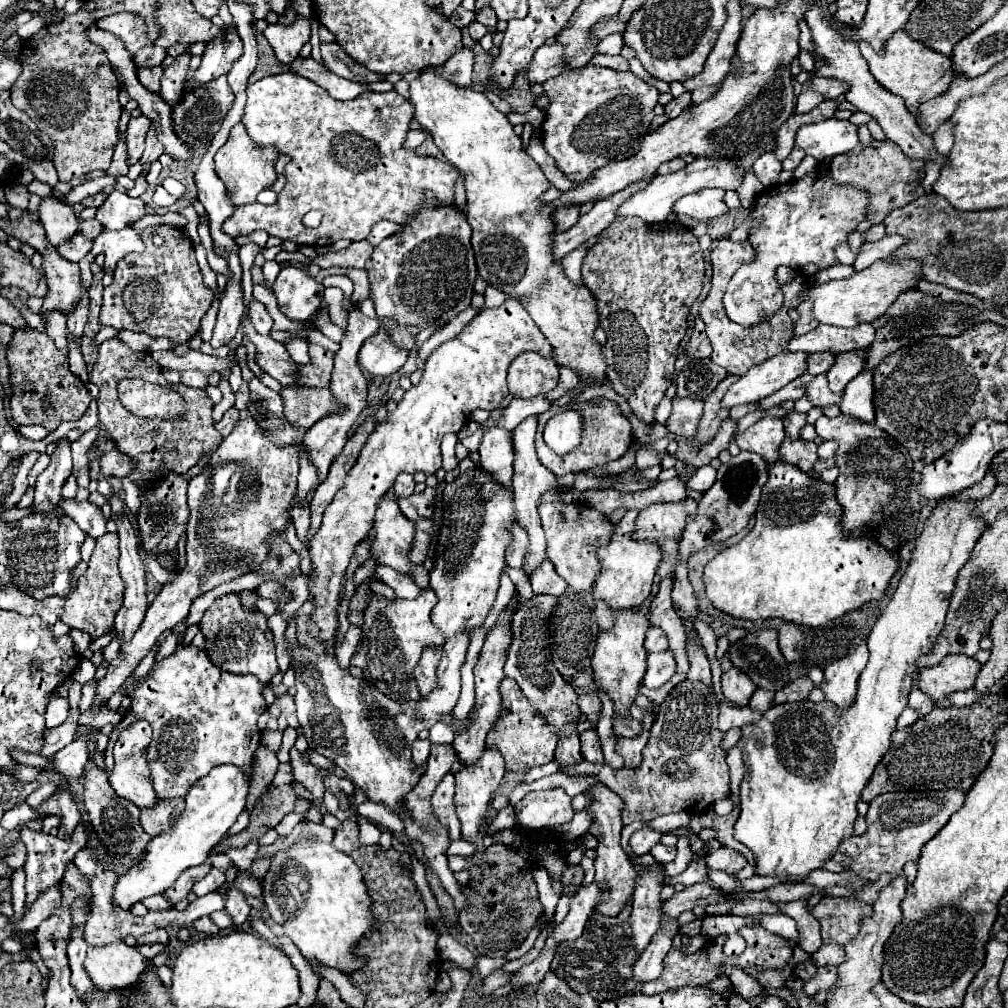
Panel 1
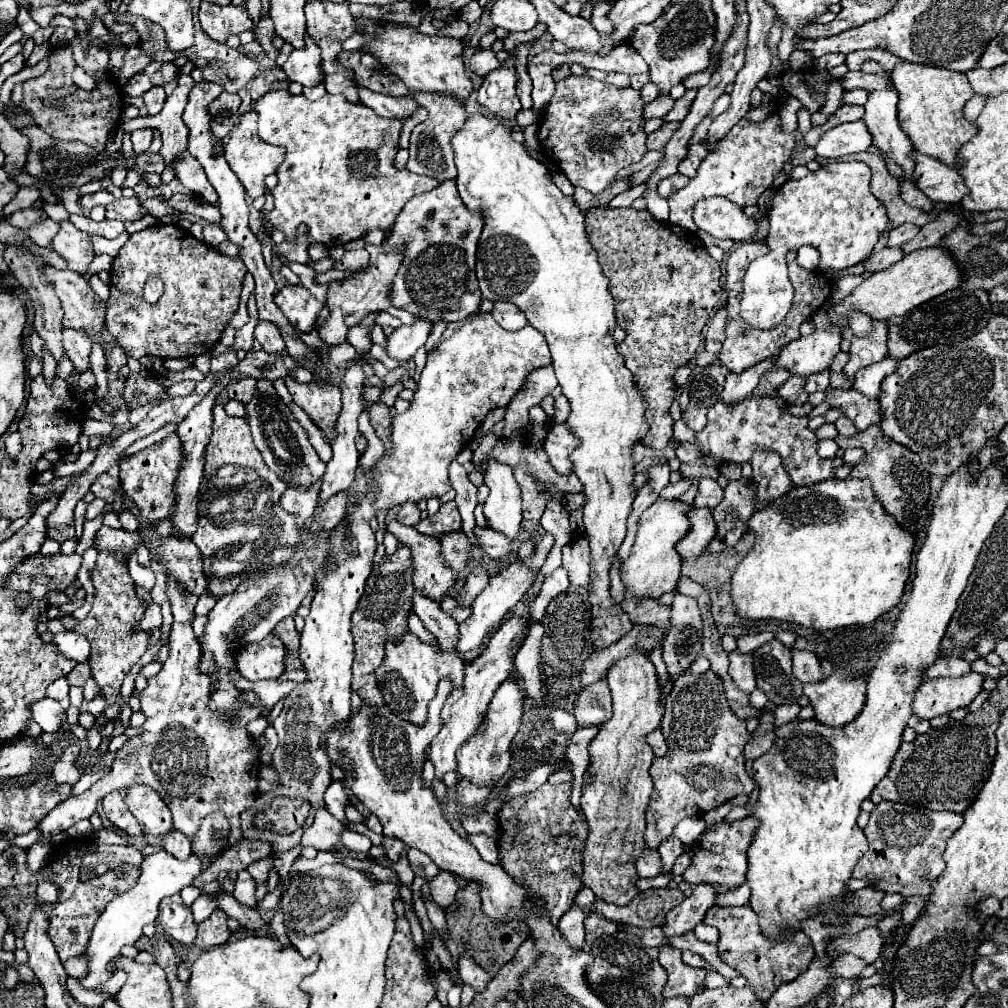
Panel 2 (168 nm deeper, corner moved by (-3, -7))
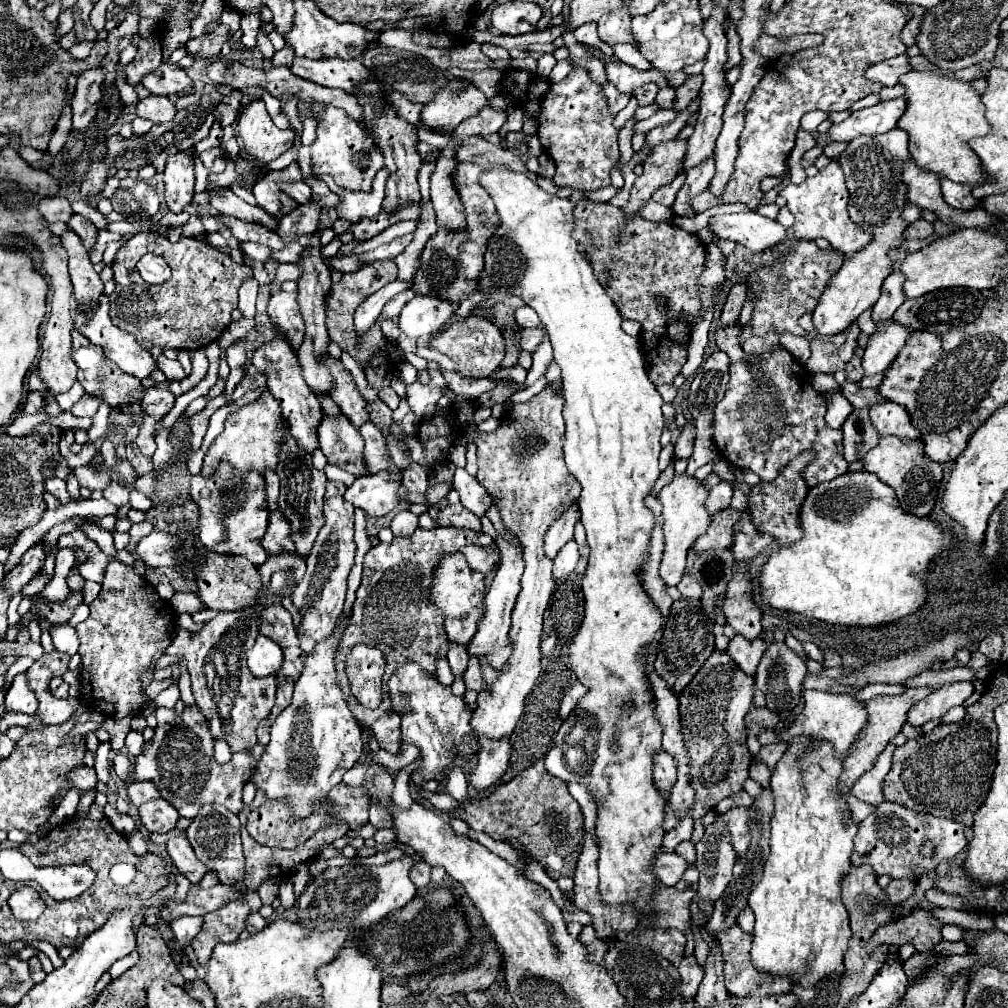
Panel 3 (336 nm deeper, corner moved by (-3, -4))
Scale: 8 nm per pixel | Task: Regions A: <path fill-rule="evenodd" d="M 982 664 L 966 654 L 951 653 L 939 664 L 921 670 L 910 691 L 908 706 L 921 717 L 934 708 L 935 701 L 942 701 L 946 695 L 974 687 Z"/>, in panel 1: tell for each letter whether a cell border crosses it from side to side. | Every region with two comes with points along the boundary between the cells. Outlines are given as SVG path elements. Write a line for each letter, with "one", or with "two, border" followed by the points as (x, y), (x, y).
A: two, border (915, 685), (925, 693), (934, 701)

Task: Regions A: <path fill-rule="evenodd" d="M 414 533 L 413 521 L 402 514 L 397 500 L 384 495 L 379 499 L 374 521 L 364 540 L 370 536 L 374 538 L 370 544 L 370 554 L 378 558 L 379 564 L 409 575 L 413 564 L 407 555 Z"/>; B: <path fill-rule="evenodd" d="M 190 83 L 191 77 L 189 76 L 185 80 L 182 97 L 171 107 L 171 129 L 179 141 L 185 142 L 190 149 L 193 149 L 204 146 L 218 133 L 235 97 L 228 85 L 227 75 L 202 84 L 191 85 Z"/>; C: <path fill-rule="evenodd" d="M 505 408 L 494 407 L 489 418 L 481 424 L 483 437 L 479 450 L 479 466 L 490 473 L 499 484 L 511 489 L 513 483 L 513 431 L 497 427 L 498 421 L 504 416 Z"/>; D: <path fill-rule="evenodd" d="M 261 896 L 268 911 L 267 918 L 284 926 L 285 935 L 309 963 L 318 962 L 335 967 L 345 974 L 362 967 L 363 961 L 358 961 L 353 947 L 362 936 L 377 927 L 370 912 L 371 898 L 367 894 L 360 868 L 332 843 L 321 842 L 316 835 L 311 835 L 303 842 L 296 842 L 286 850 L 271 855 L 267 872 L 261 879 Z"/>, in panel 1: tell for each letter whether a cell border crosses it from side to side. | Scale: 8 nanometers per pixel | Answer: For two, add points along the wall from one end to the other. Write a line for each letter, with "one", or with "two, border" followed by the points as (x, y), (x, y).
A: one
B: one
C: one
D: one

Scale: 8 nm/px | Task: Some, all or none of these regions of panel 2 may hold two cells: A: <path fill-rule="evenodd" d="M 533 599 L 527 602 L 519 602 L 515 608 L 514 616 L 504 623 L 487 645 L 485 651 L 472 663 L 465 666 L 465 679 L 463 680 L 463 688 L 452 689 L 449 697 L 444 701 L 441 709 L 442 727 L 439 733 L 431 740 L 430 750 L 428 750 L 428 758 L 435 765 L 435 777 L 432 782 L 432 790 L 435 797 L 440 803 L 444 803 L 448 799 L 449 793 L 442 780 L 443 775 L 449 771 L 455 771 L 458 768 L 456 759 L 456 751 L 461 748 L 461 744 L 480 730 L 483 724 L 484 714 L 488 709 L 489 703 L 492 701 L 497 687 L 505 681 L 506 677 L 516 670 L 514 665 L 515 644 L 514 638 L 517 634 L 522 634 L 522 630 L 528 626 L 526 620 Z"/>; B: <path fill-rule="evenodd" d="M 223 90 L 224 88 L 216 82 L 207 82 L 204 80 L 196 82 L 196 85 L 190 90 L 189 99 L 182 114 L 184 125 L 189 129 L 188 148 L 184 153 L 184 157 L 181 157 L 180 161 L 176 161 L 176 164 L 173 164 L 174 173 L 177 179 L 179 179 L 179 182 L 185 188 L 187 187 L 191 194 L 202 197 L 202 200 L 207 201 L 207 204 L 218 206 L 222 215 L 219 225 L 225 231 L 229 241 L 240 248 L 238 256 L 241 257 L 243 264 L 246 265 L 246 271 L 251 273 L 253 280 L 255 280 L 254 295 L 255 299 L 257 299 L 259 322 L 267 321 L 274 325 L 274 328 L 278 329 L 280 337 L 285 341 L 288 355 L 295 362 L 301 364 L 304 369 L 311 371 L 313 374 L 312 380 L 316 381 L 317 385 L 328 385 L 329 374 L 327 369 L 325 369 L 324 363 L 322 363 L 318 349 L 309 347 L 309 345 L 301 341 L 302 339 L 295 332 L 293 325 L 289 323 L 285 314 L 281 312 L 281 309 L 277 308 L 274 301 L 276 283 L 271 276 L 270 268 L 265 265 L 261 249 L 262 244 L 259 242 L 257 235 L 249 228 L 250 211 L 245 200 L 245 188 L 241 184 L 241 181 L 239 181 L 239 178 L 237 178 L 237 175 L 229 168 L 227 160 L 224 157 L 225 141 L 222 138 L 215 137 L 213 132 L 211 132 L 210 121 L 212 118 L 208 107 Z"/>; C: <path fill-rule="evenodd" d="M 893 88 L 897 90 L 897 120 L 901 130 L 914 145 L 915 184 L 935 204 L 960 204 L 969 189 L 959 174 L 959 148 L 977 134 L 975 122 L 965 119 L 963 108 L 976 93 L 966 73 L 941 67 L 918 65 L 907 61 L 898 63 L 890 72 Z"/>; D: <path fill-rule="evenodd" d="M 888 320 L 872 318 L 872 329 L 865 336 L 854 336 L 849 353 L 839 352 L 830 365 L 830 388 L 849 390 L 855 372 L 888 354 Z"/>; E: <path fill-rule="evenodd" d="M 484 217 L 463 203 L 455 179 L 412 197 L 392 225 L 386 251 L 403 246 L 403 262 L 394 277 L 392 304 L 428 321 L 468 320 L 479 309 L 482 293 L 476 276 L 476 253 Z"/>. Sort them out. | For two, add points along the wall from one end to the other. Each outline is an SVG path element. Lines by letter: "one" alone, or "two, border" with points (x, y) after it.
A: one
B: two, border (186, 152), (200, 164), (206, 178), (214, 188), (218, 205)
C: two, border (915, 149), (936, 158), (957, 169)
D: two, border (848, 353), (849, 357), (843, 367), (843, 373), (847, 378), (853, 380)
E: one

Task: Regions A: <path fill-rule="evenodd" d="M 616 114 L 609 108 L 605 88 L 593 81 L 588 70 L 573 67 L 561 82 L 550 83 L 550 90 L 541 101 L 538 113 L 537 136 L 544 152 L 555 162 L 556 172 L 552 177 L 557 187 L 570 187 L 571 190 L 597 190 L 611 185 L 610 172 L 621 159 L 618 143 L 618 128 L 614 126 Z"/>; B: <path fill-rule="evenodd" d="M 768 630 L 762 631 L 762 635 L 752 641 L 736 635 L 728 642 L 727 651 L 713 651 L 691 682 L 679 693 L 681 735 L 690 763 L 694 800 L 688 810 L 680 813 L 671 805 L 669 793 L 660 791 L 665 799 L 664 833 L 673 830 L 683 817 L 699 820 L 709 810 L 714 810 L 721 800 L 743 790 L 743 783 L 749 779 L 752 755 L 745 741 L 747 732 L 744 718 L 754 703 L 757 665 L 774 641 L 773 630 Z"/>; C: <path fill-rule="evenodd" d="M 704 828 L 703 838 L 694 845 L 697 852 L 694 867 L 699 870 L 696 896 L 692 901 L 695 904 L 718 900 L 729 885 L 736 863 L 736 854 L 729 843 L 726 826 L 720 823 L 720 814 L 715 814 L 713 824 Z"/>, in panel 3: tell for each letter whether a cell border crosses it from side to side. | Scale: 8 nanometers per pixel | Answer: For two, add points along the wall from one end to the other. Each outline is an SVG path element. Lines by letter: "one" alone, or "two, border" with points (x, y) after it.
A: one
B: two, border (726, 651), (725, 653), (741, 670), (753, 677)
C: one

